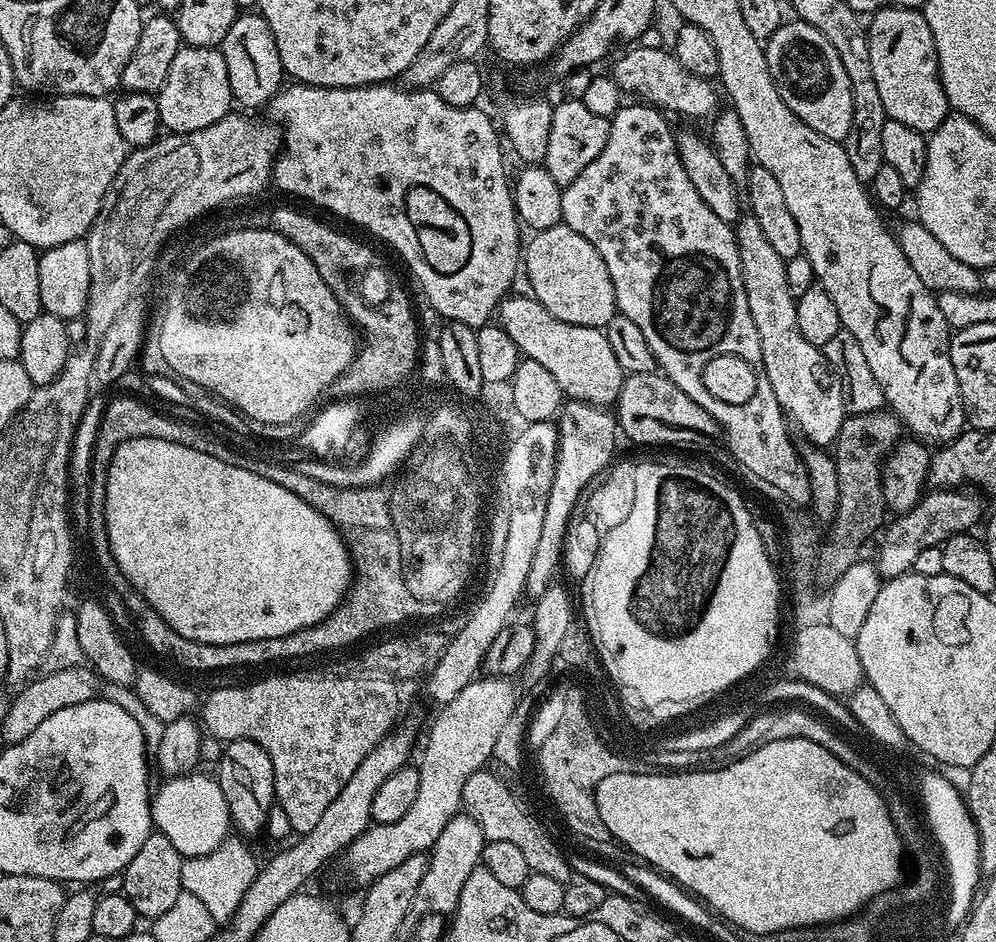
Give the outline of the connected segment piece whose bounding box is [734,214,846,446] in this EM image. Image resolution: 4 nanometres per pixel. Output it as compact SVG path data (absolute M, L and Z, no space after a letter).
M751 214L741 215L735 221L736 244L740 247L740 261L742 262L742 278L746 286L746 303L750 305L750 314L754 317L754 327L758 329L758 342L762 342L762 371L766 378L770 378L770 386L774 386L774 394L780 403L785 417L812 444L835 445L836 435L846 415L844 399L840 393L840 386L832 369L824 360L824 353L816 348L806 338L802 338L802 330L798 330L798 310L796 296L790 282L786 282L786 266L784 259L775 252L774 246L766 242L766 234L762 234L762 226L758 226Z

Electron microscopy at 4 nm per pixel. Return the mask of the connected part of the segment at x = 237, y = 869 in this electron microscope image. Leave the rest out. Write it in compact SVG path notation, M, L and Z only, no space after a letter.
M229 838L223 840L210 854L190 856L182 862L182 886L184 891L194 894L204 903L206 909L217 922L227 922L238 910L246 890L256 881L258 860L252 857L252 852L243 844L243 839Z

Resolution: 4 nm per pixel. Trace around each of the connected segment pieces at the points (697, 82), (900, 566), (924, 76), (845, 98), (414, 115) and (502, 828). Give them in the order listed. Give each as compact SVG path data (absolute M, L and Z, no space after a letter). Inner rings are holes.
M643 44L629 47L632 49L622 53L617 58L616 65L610 69L610 75L616 81L616 85L620 87L621 93L633 92L636 95L633 97L668 114L678 112L682 116L709 115L708 117L711 117L717 111L717 85L712 80L704 80L701 76L690 74L690 70L683 68L678 62L678 58L669 49L667 52L664 48L651 48L650 45Z
M942 488L929 491L921 496L909 512L901 512L895 517L896 521L889 523L879 533L880 549L876 552L874 563L884 578L902 576L912 571L914 558L918 553L927 548L938 548L945 540L957 536L959 532L968 532L980 520L979 495L968 490L957 490L955 488Z
M879 8L877 12L871 13L870 19L866 24L868 33L868 45L870 46L870 70L874 70L874 82L878 86L878 95L882 97L882 106L890 120L902 122L902 126L910 126L910 130L931 134L950 114L946 90L942 90L940 81L940 67L938 66L938 54L934 46L934 34L930 34L930 26L926 22L923 11L919 8Z
M796 18L785 22L766 42L764 53L770 66L780 97L818 134L831 140L844 141L850 130L852 117L852 95L850 78L846 78L846 66L838 58L838 50L830 46L826 34L822 34L813 24Z
M292 82L287 85L278 95L275 96L270 102L270 109L277 116L277 121L284 120L282 123L282 138L283 150L277 155L276 162L272 166L272 180L284 192L289 192L292 196L301 196L304 200L309 200L312 204L317 204L320 208L325 208L328 212L333 212L336 216L341 216L344 220L349 220L352 224L357 224L360 228L365 228L368 232L373 232L380 240L385 240L402 259L408 263L410 271L416 275L416 280L420 283L420 288L424 291L424 296L428 299L428 304L440 316L445 316L445 321L454 324L465 324L471 328L481 328L482 325L489 323L493 319L494 313L499 309L501 300L509 295L512 283L516 280L516 271L519 273L522 268L522 240L520 244L520 232L522 233L522 225L516 214L516 204L512 200L513 185L510 183L510 172L504 169L504 152L502 147L502 136L496 128L492 125L492 120L486 113L480 109L480 106L473 106L470 108L459 108L458 106L450 106L450 102L442 102L442 98L432 88L413 88L409 90L407 87L399 86L400 88L392 88L391 83L385 82L383 84L369 84L363 88L316 88L313 84L301 84L299 82Z
M481 770L470 774L464 787L463 807L467 815L472 816L484 831L485 841L511 842L519 846L532 872L546 874L549 878L558 878L565 882L571 881L574 871L569 864L569 857L560 853L552 836L540 825L540 820L489 770Z

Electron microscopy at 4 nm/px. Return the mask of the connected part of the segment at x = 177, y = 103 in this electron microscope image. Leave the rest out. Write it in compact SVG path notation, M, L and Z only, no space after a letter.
M181 46L178 54L174 54L174 62L170 62L170 74L166 74L166 82L160 87L156 101L161 125L172 134L206 130L206 126L214 126L214 122L229 115L233 111L234 101L230 90L230 73L226 70L226 58L220 53L220 49L206 46Z

